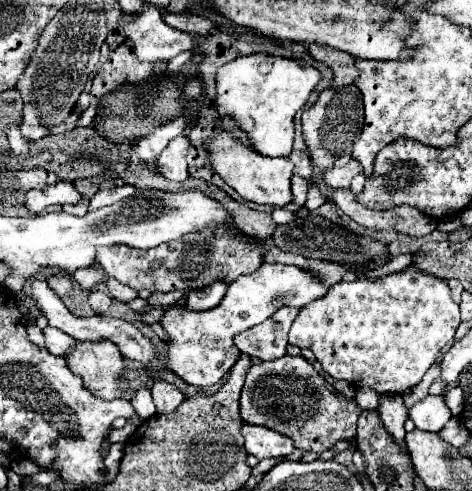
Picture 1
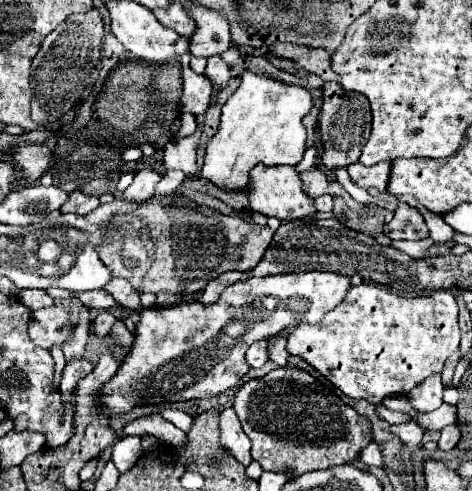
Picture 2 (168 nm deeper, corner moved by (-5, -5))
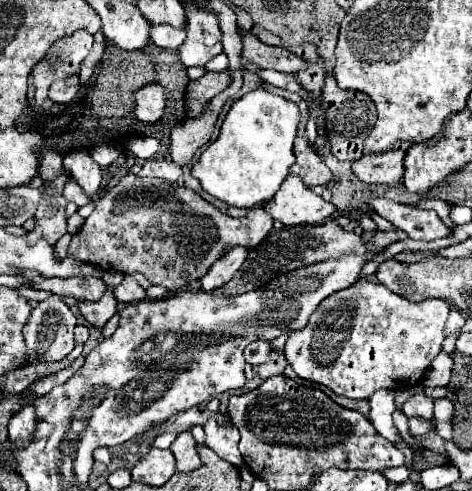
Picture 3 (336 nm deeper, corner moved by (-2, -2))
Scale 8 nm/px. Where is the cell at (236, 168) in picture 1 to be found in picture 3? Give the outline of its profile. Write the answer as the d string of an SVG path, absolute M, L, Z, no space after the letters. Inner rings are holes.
M290 174L286 182L282 182L280 190L264 206L266 206L266 212L274 220L280 220L284 226L322 224L338 210L332 202L326 202L324 198L308 190L302 178L294 174Z

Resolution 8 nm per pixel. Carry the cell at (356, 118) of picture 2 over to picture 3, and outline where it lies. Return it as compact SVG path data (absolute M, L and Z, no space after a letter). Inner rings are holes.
M330 74L322 88L322 108L326 114L326 132L332 146L332 154L338 160L358 160L362 156L364 140L370 136L370 130L376 122L376 106L370 96L358 90L338 88L336 78Z

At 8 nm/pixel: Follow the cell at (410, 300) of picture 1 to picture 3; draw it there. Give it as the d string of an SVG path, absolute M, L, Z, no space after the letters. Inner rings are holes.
M360 278L352 286L330 294L326 302L320 302L302 330L290 332L288 342L284 346L284 356L298 378L322 384L330 388L334 394L342 394L352 400L366 400L380 388L410 388L424 378L428 366L442 350L448 314L450 304L446 304L444 300L422 300L414 304L390 292L380 282Z

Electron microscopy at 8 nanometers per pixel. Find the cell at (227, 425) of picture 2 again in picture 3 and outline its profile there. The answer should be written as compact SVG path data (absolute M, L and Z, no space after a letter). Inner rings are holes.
M212 418L204 424L204 432L206 432L206 446L210 450L214 450L222 460L230 462L236 468L244 466L242 456L238 452L238 428L226 426L226 430L222 430L222 426L218 426L216 420Z

